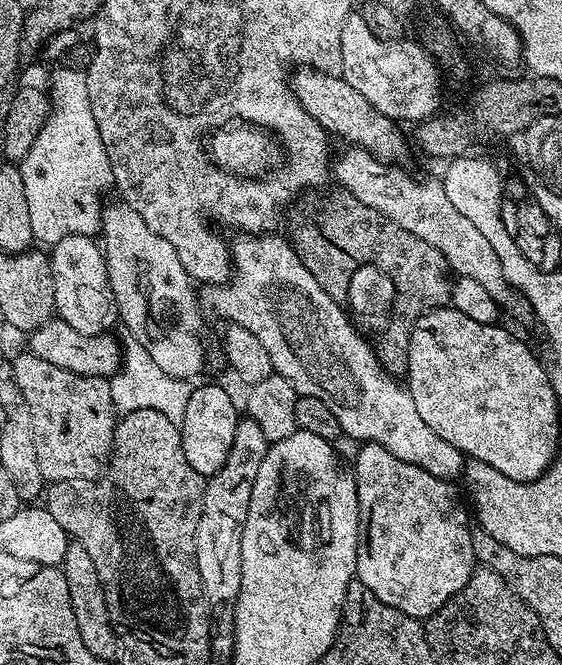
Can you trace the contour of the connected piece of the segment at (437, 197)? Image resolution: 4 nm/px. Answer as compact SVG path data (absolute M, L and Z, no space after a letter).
M359 146L345 147L345 152L336 160L336 180L343 191L358 198L363 204L370 206L380 212L386 220L395 224L397 228L403 229L412 236L422 238L422 242L430 242L430 246L443 249L444 232L448 232L448 257L449 269L456 276L475 278L482 282L492 292L497 300L512 307L512 316L516 320L532 320L534 313L532 305L528 303L527 295L512 296L513 289L507 280L504 279L498 254L494 252L494 246L486 242L486 237L465 218L459 210L454 210L450 198L446 198L446 190L439 179L419 180L411 176L406 169L400 168L399 163L381 160L374 156L367 149Z

